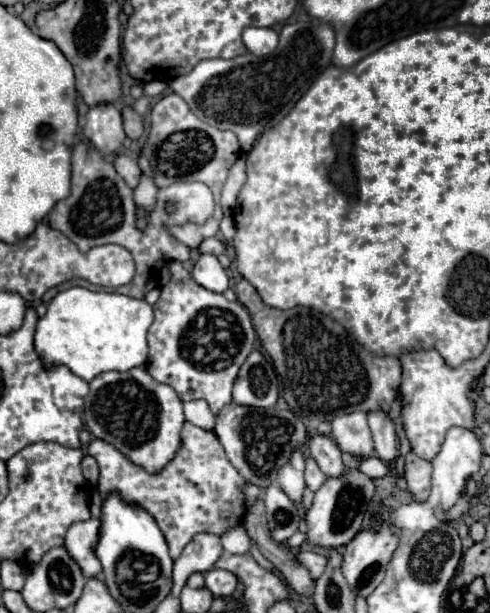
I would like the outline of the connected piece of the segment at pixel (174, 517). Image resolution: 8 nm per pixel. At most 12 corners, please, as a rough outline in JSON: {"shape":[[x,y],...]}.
{"shape":[[186,421],[156,473],[88,445],[102,499],[146,509],[172,559],[246,515],[246,481],[214,431]]}

